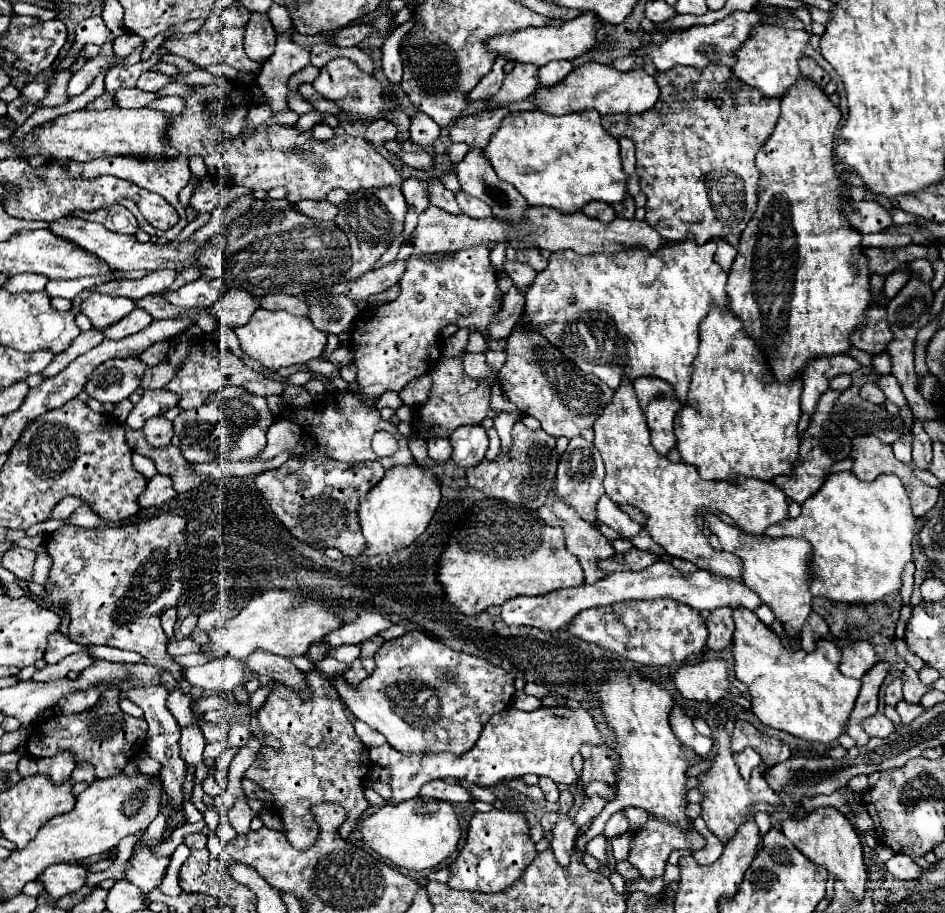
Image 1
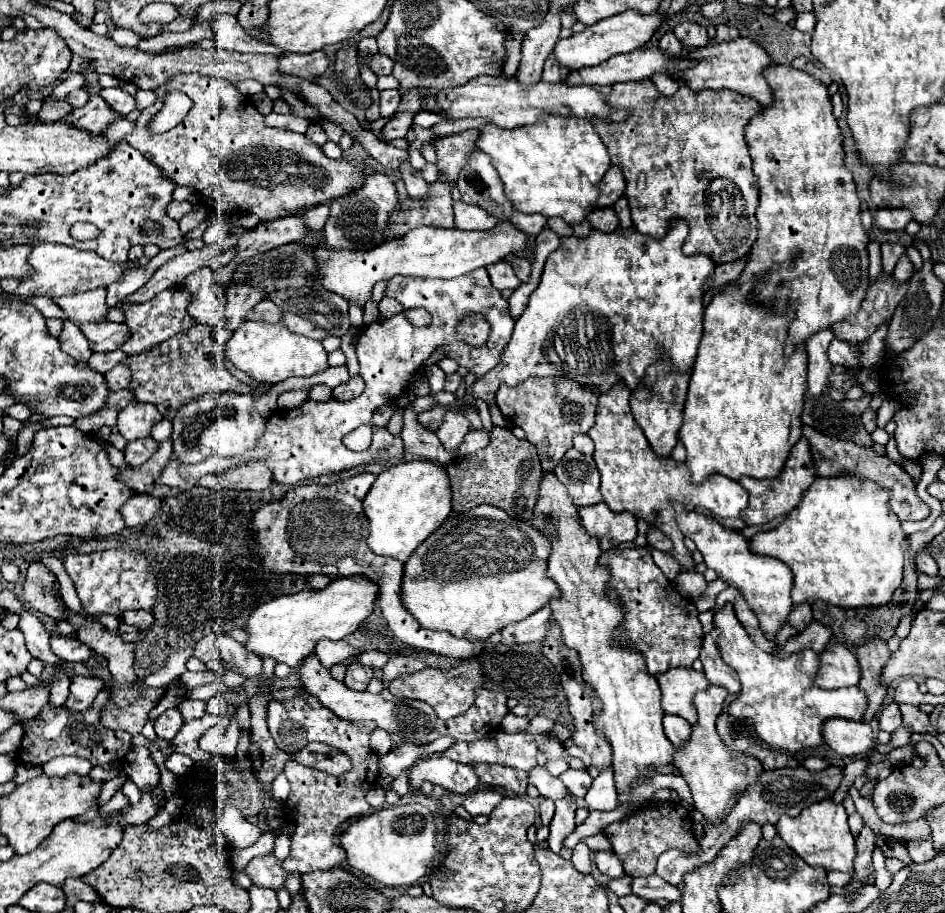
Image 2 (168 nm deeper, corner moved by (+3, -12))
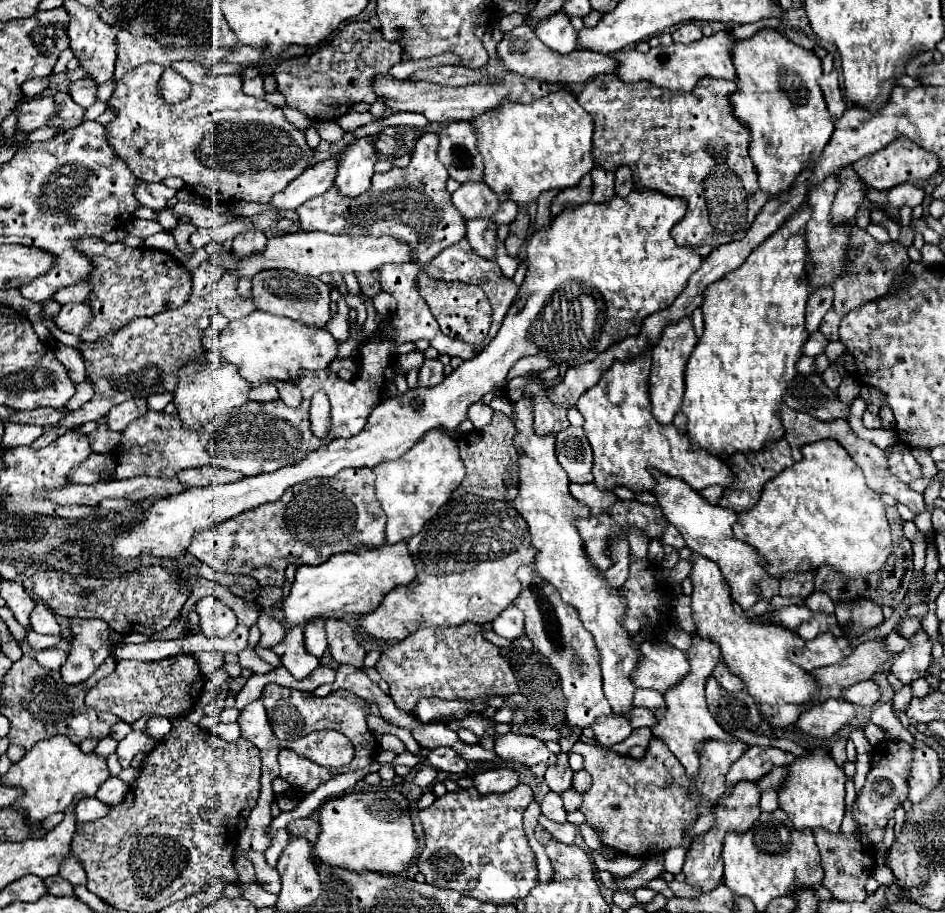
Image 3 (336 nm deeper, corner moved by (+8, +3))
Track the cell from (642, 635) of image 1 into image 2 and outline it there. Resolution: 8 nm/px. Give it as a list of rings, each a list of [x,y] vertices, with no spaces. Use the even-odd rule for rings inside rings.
[[[648,548],[634,550],[610,550],[598,560],[610,570],[610,596],[620,600],[626,608],[626,622],[622,624],[624,636],[630,636],[636,650],[644,654],[648,672],[652,676],[678,666],[692,666],[700,654],[702,626],[698,622],[698,610],[692,600],[684,598],[674,584],[654,564]]]

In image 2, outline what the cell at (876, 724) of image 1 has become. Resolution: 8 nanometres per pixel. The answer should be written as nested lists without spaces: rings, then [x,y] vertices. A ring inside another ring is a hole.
[[[832,718],[824,722],[824,742],[840,756],[854,756],[876,746],[872,728],[866,722]]]

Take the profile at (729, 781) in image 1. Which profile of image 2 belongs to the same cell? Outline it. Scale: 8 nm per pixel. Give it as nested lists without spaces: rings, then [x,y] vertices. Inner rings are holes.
[[[710,684],[704,692],[696,692],[694,704],[696,704],[696,712],[698,712],[698,722],[696,722],[696,726],[692,726],[690,738],[680,748],[676,748],[676,756],[672,756],[672,766],[676,766],[680,770],[680,774],[684,776],[684,780],[688,782],[688,786],[692,790],[696,810],[704,816],[704,820],[708,824],[714,824],[714,826],[722,824],[724,810],[728,806],[730,796],[734,792],[742,794],[752,782],[758,780],[758,776],[764,770],[756,756],[732,752],[720,740],[714,722],[722,712],[726,694],[728,694],[726,688],[720,688],[720,686],[714,686],[714,684]],[[736,768],[748,768],[748,770],[740,772]]]

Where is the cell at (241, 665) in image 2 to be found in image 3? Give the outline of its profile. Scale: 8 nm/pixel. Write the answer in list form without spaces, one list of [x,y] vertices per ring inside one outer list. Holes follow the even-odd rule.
[[[215,597],[199,599],[195,611],[199,613],[201,627],[207,637],[227,637],[237,625],[237,615]]]

